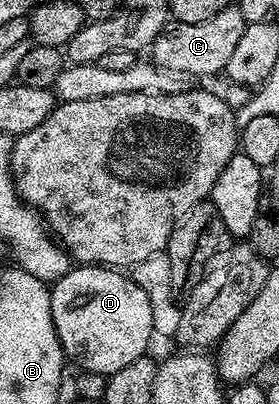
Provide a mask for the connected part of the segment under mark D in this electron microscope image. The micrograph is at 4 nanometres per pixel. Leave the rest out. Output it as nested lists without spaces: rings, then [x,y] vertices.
[[[81,264],[72,268],[51,286],[52,318],[58,331],[60,346],[71,360],[73,357],[80,364],[81,370],[105,375],[122,371],[122,367],[134,363],[134,359],[149,352],[148,344],[154,338],[150,299],[146,299],[146,291],[142,291],[142,287],[138,287],[138,283],[119,268]]]

